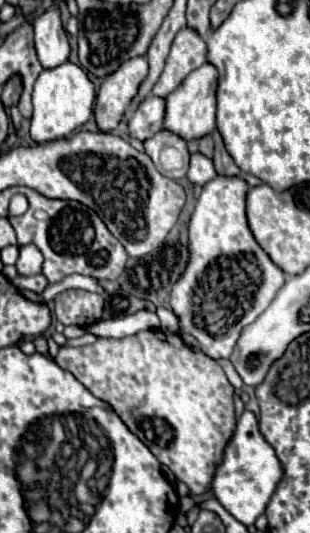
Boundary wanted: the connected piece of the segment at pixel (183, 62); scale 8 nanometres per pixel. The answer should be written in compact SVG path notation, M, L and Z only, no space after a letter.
M182 28L170 48L170 54L166 58L166 68L158 82L152 88L154 96L166 98L170 92L174 92L182 80L202 66L206 62L206 44L204 40L190 28Z

